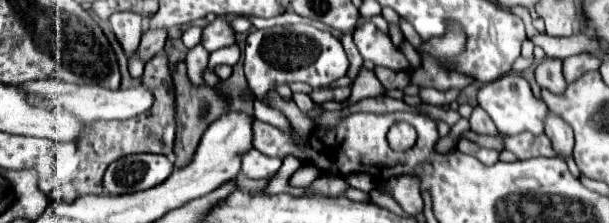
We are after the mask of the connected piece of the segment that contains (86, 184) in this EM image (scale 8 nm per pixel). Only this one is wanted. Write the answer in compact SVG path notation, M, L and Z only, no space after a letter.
M166 54L154 56L150 62L146 62L144 74L142 74L142 84L150 88L154 96L154 104L150 112L144 112L142 116L130 118L130 120L110 120L110 122L90 122L90 132L86 136L78 136L76 148L80 156L78 164L78 174L74 180L70 180L64 186L64 200L72 202L68 198L80 198L84 194L102 194L102 176L108 168L110 162L128 156L128 154L140 154L140 152L154 152L154 154L172 154L174 146L174 132L176 132L176 122L174 122L174 86L172 86L172 72L168 66Z

